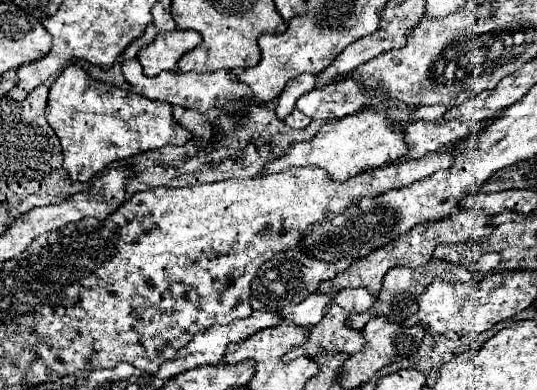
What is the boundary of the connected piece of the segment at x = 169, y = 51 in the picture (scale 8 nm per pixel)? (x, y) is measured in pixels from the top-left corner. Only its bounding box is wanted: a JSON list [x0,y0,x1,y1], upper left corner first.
[137,31,201,77]

